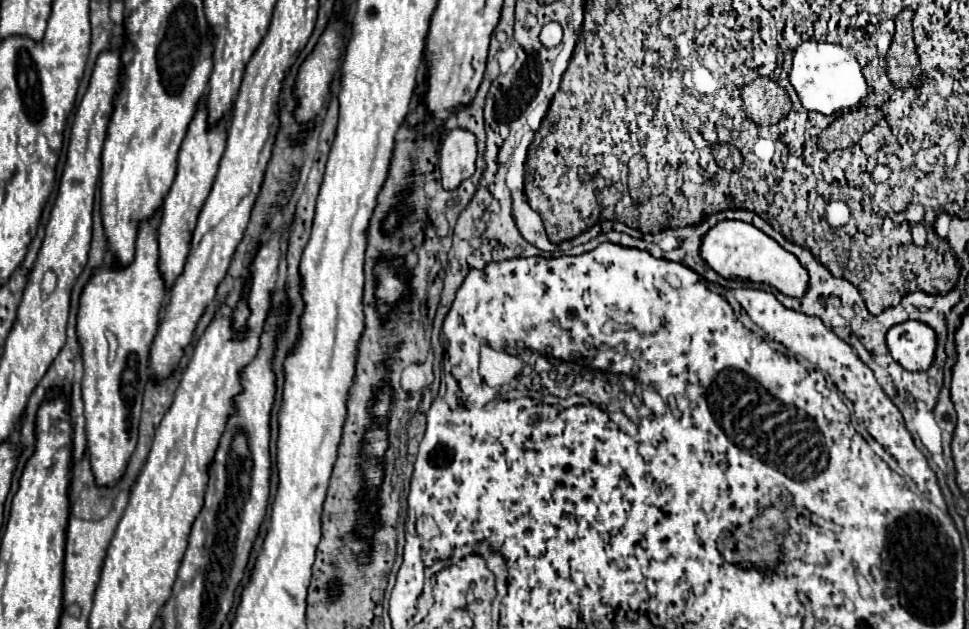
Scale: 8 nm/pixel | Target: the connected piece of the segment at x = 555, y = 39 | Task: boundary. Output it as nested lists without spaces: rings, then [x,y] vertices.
[[[548,22],[540,32],[540,40],[544,46],[558,46],[562,42],[562,26],[558,22]]]

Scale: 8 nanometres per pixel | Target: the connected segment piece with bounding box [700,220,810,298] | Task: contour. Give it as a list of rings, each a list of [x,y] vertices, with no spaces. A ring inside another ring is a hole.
[[[724,220],[716,224],[704,236],[700,252],[702,258],[708,262],[708,266],[724,278],[740,278],[740,280],[770,284],[778,292],[792,298],[802,298],[808,292],[810,278],[808,278],[808,270],[800,266],[800,260],[788,250],[784,250],[774,238],[766,236],[762,230],[758,230],[752,224],[740,220]]]

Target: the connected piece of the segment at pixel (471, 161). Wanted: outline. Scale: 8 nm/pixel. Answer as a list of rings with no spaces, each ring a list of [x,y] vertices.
[[[450,130],[440,146],[440,174],[444,190],[456,190],[476,170],[476,138],[468,130]]]

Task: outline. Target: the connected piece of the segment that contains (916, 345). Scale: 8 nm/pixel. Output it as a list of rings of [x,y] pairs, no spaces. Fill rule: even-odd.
[[[918,320],[902,322],[886,334],[886,344],[892,358],[910,372],[926,372],[932,366],[936,342],[936,332]]]

